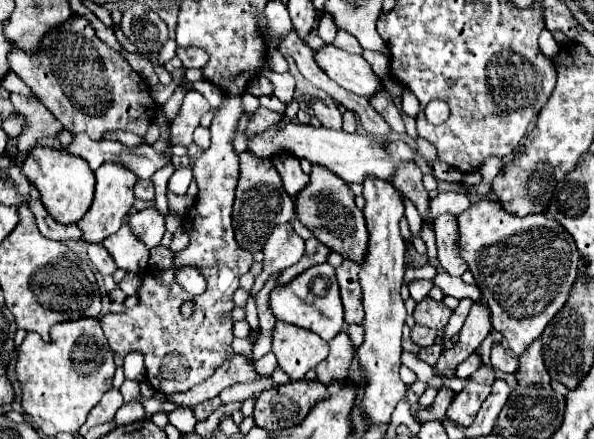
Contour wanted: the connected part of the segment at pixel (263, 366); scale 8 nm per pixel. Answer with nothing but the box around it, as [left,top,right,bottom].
[254,353,276,377]

